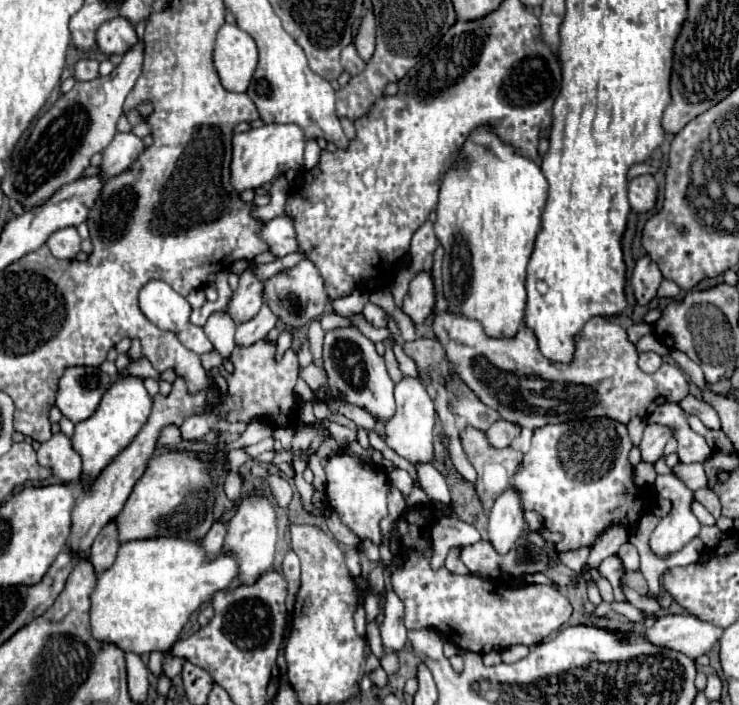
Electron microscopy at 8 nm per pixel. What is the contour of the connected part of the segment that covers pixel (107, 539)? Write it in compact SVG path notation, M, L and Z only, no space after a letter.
M110 521L98 533L98 537L94 539L92 549L88 553L88 561L92 563L96 575L100 575L102 571L106 571L114 563L114 557L118 553L118 547L120 547L120 543L118 543L118 533L116 533L116 523Z

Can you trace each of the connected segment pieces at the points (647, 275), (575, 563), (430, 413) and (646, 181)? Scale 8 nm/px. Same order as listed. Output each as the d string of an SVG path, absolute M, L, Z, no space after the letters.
M640 257L636 261L634 273L632 273L632 287L634 287L634 299L638 305L648 305L658 291L658 285L662 283L662 273L658 265L648 257Z
M580 547L580 549L572 549L572 551L562 551L558 553L558 559L570 567L572 571L582 569L582 565L586 563L586 557L590 555L590 547Z
M404 377L394 389L394 397L396 397L398 409L396 409L396 415L386 423L386 445L394 449L400 457L408 459L412 465L432 463L434 425L436 425L436 409L434 409L432 397L428 395L422 381L414 377Z
M640 175L628 183L628 201L632 211L650 211L656 203L656 181L654 175Z

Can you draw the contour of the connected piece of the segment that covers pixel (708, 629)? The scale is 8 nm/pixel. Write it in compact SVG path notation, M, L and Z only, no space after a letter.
M664 615L644 631L646 641L696 659L722 637L722 629L694 615Z

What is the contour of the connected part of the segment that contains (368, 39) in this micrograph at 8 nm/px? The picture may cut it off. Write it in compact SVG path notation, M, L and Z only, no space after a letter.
M368 11L362 17L362 23L354 37L354 47L364 61L368 61L374 55L374 43L376 43L376 21L374 21L374 13Z

